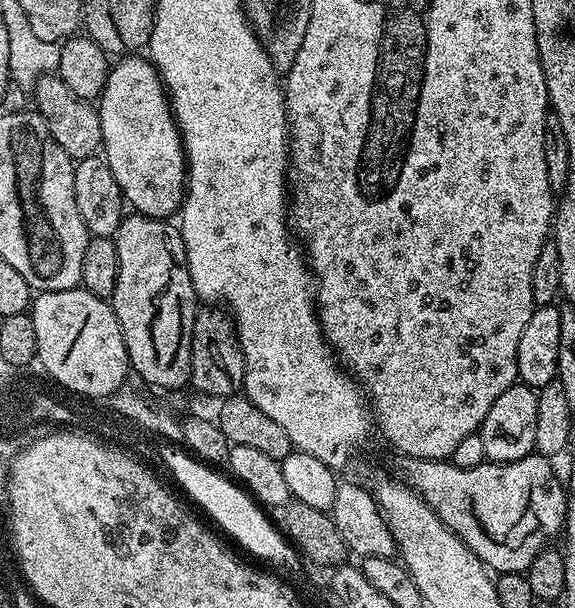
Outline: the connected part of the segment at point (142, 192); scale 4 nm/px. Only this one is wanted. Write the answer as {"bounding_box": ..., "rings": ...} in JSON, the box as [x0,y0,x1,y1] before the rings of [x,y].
{"bounding_box":[98,54,186,220],"rings":[[[128,54],[111,65],[104,93],[98,101],[100,125],[102,126],[102,155],[107,160],[125,201],[132,204],[141,216],[153,216],[162,220],[179,209],[184,199],[186,187],[186,161],[184,146],[180,139],[180,129],[176,127],[176,117],[172,115],[172,105],[166,89],[151,63],[143,55]]]}

